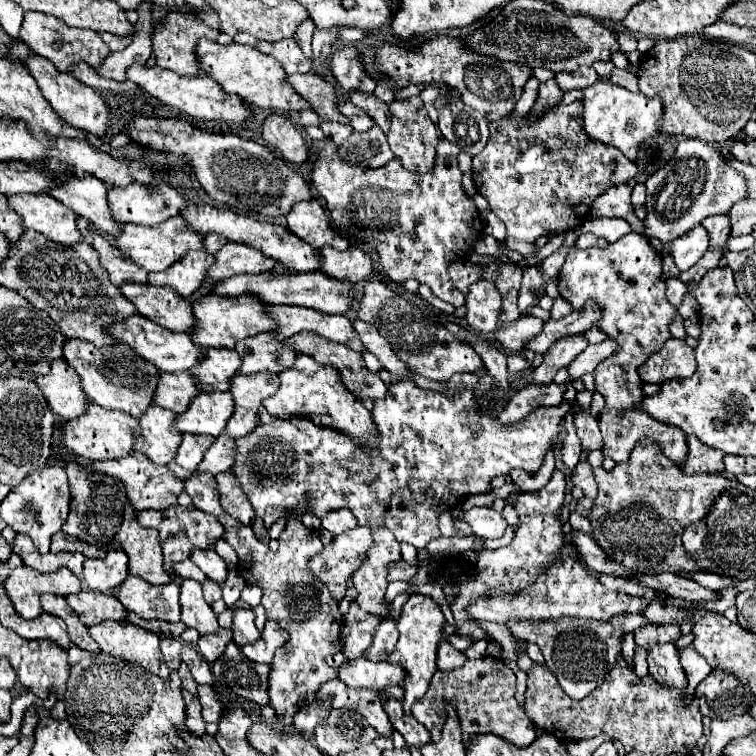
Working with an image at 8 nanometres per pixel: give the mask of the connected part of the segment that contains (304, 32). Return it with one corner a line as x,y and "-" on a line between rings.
304,20
304,22
298,26
294,38
296,38
296,42
298,42
298,46
300,46
302,50
310,48
310,42
312,42
312,34
314,34
314,30
316,30
316,28
314,28
312,20

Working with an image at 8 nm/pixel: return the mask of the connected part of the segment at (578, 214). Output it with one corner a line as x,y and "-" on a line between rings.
580,102
554,106
546,110
534,124
528,124
526,118
510,120
506,116
502,120
490,122
488,128
488,144
472,160
472,178
476,182
476,190
486,196
490,210
506,224
504,244
510,250
520,252
524,260
530,260
538,254
536,240
540,236
562,234
582,226
588,216
588,208
592,206
594,198
600,196
600,192
606,192
616,184
624,184
638,174
636,164
628,160
620,150
584,140
584,132
580,132

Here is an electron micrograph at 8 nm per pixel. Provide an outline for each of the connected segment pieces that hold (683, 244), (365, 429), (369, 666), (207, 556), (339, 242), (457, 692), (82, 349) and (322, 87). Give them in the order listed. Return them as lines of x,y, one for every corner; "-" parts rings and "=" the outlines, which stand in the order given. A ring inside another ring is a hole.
702,224
692,228
688,234
676,238
670,244
670,254
676,262
676,266
680,270
692,268
702,258
702,254
708,250
708,242
710,242
708,230
702,228
=
298,354
294,360
294,366
280,372
280,388
274,396
266,398
262,402
262,406
278,418
308,418
318,426
328,426
328,428
336,428
340,434
348,436
354,444
360,444
364,448
376,448
380,434
378,428
372,420
372,414
362,406
362,402
352,396
342,380
340,374
334,366
322,366
316,364
310,356
306,354
=
356,658
342,664
336,678
342,680
348,688
372,688
380,692
390,684
400,684
400,680
404,678
404,670
388,662
370,662
364,658
=
210,548
208,552
192,552
190,560
192,560
192,562
210,578
210,580
214,580
216,584
224,586
228,570
226,570
224,560
222,560
212,548
=
316,198
296,202
292,206
288,212
288,228
316,250
324,246
332,246
336,250
348,248
348,240
330,226
326,212
=
484,656
478,660
466,660
462,668
456,668
450,672
444,672
444,670
434,672
428,696
424,696
424,700
418,702
416,708
412,708
412,716
430,730
432,740
436,742
444,726
442,700
448,700
458,710
458,718
462,724
462,734
464,734
466,744
472,734
496,734
508,740
510,744
524,748
534,742
536,728
532,720
528,720
524,708
518,706
514,692
516,692
516,676
506,666
504,660
490,658
490,656
=
66,338
62,352
64,360
80,376
82,390
94,404
108,410
122,410
134,418
140,418
144,414
144,408
152,404
152,392
156,388
158,370
152,368
152,364
148,364
144,358
136,356
136,352
132,352
128,346
110,344
96,348
90,342
78,338
=
314,72
292,74
292,76
286,76
286,82
296,90
298,96
302,96
310,104
310,108
324,122
348,122
348,118
336,110
338,100
336,100
334,88
318,74

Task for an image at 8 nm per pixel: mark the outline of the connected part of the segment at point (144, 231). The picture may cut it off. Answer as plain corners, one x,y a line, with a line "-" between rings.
174,216
164,220
164,224
158,224
156,228
144,228
140,224
120,226
120,234
116,236
116,248
146,272
158,272
158,270
166,270
170,264
180,260
186,252
202,250
202,236
188,232
180,216

